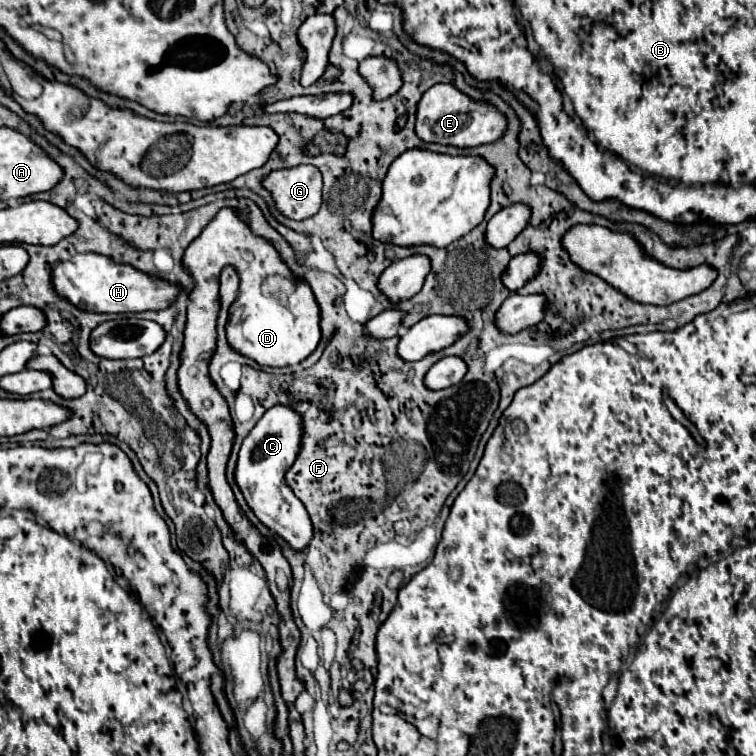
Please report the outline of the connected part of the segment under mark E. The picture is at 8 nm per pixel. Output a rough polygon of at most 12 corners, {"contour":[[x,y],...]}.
{"contour":[[451,83],[417,103],[417,137],[459,149],[497,141],[505,117]]}

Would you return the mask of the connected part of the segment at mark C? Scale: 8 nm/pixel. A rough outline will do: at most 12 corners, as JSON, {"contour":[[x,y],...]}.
{"contour":[[271,407],[245,437],[235,481],[251,511],[293,551],[313,539],[285,485],[301,417]]}

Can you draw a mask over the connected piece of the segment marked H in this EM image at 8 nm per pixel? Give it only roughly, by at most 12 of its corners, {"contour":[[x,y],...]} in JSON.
{"contour":[[105,255],[55,263],[51,283],[93,313],[165,309],[179,287]]}

